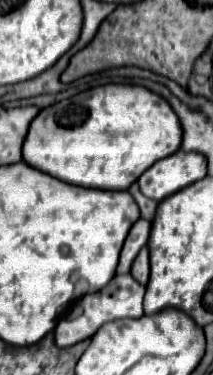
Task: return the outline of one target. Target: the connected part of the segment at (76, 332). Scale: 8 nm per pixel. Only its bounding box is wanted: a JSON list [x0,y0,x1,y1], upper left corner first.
[54,275,146,347]

